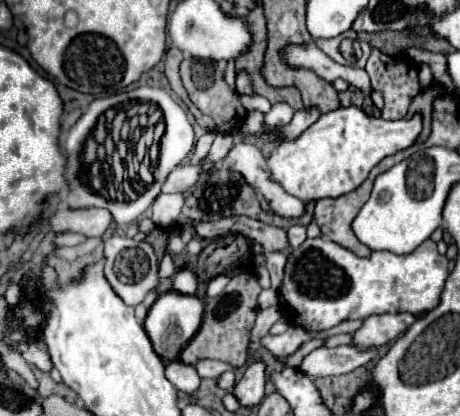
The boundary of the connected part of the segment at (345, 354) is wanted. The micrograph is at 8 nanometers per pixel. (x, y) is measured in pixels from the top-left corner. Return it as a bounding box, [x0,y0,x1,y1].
[301,345,377,377]

